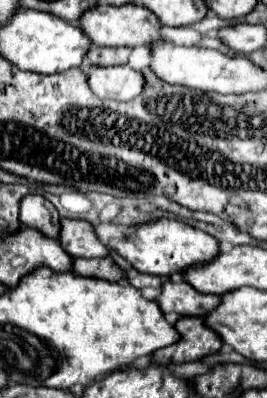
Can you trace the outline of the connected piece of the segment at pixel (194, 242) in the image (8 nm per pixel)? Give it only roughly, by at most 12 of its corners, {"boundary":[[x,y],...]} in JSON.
{"boundary":[[168,218],[110,248],[138,272],[184,274],[220,254],[214,236]]}

